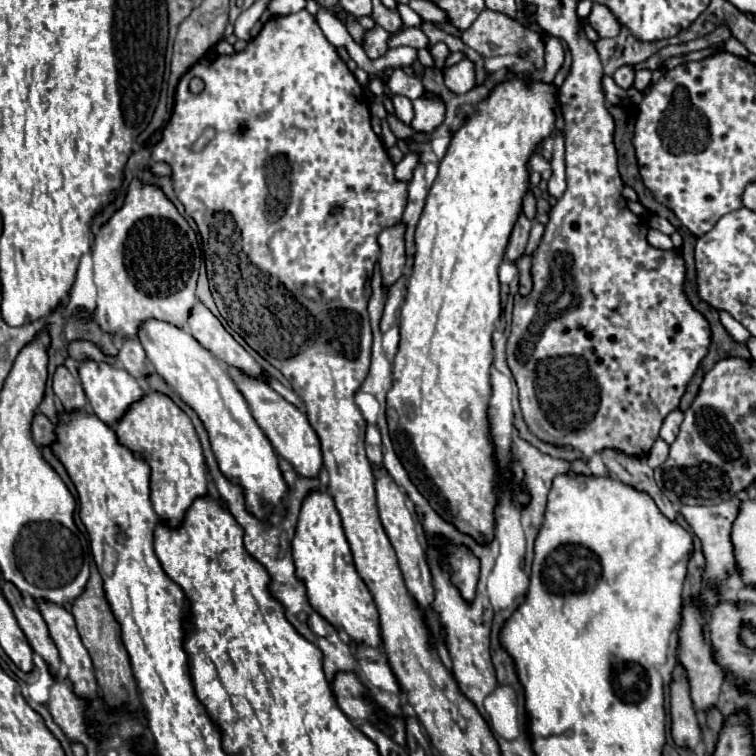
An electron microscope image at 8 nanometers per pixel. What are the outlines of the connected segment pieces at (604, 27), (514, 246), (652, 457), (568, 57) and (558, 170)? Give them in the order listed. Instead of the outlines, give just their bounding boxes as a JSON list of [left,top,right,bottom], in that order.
[[590,3,622,37],[506,213,532,263],[648,437,670,469],[553,49,572,88],[548,131,566,199]]

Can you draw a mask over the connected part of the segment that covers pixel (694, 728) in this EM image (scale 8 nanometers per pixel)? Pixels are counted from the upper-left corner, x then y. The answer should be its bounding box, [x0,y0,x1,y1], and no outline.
[670,661,700,749]

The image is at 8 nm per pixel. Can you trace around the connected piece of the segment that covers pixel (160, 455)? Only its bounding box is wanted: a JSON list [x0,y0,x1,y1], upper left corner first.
[114,393,208,525]

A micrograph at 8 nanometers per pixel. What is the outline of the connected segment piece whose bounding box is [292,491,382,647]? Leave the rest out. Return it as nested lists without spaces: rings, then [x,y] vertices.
[[[310,491],[302,501],[296,535],[292,539],[292,557],[298,577],[306,583],[310,605],[334,627],[344,629],[352,641],[360,645],[380,647],[380,623],[374,599],[360,579],[348,539],[344,535],[340,515],[328,491]]]

